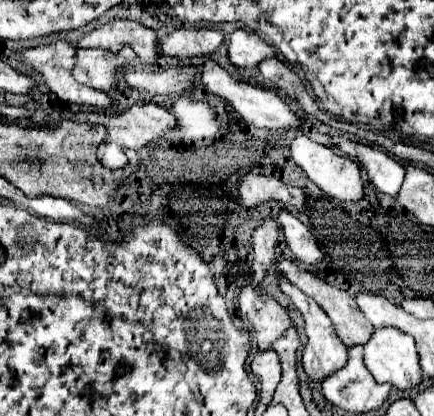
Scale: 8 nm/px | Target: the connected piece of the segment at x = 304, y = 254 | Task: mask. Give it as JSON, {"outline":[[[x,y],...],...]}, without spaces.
{"outline":[[[281,211],[277,221],[283,229],[287,247],[291,249],[291,253],[295,255],[297,261],[301,261],[305,265],[317,265],[323,261],[323,253],[319,251],[315,237],[295,215],[291,215],[289,211]]]}

